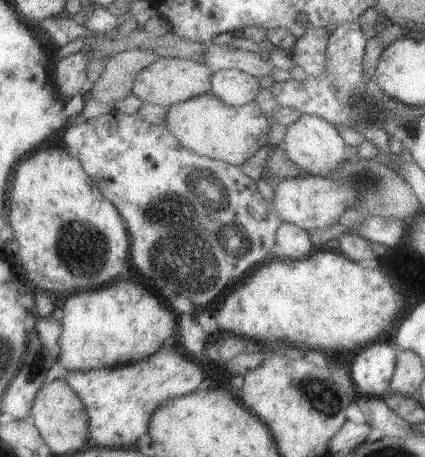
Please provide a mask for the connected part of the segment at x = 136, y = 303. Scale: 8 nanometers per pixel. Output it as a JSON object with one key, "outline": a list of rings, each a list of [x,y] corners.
{"outline":[[[121,279],[99,289],[85,290],[72,293],[65,297],[63,313],[59,311],[63,326],[60,339],[62,347],[59,361],[67,370],[94,370],[97,368],[114,368],[129,365],[153,356],[158,352],[163,343],[178,331],[177,314],[173,313],[163,299],[153,293],[147,285],[139,281]]]}

